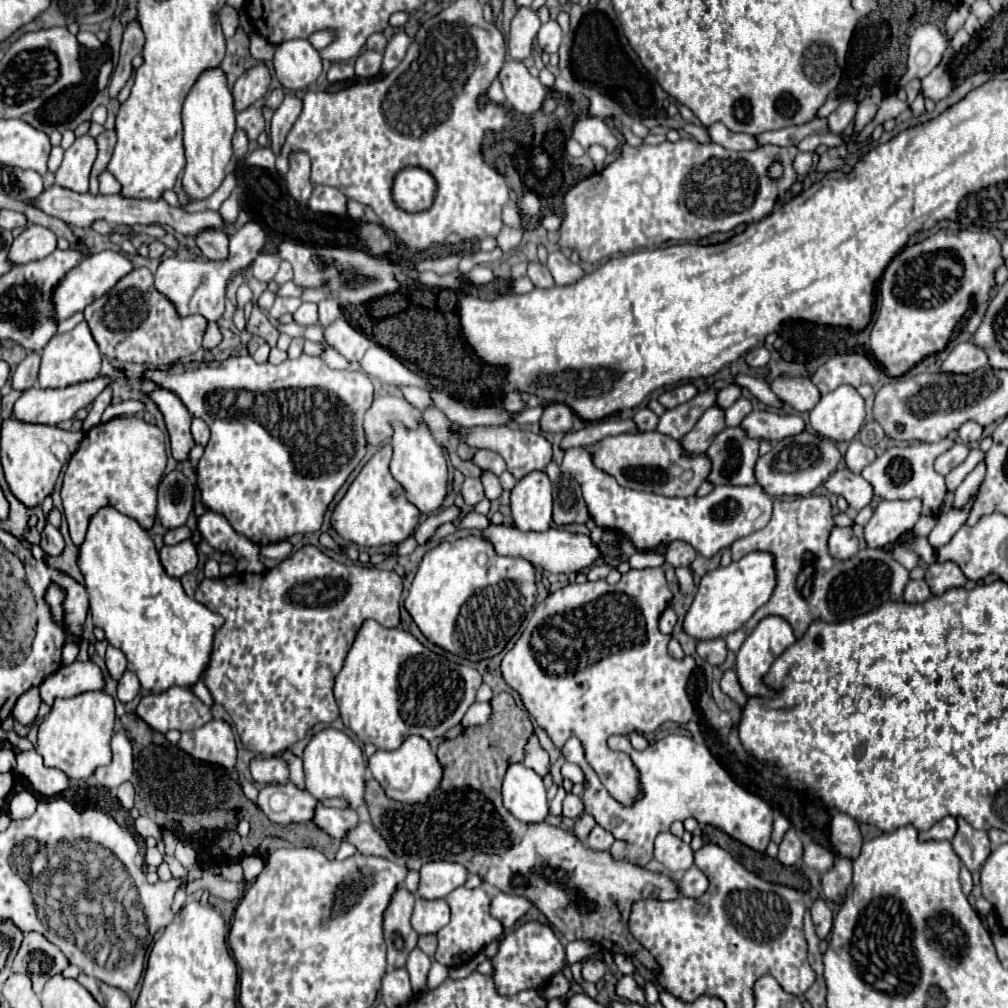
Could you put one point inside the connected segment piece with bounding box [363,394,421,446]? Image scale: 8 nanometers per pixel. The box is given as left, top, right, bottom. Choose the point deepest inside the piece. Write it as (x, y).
(376, 421)

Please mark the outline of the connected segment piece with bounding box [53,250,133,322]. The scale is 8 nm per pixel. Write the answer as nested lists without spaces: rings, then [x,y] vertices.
[[[105,250],[101,254],[93,254],[93,256],[85,258],[81,264],[71,268],[59,280],[59,284],[53,288],[53,318],[59,322],[59,320],[65,320],[65,318],[73,316],[75,312],[83,312],[85,306],[89,306],[93,300],[107,294],[131,270],[133,270],[131,260],[117,254],[117,252],[107,252]]]

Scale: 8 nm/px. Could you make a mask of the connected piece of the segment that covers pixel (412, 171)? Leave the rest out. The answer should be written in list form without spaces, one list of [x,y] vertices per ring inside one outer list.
[[[405,168],[395,176],[393,200],[407,212],[421,212],[433,204],[435,194],[433,176],[421,168]]]

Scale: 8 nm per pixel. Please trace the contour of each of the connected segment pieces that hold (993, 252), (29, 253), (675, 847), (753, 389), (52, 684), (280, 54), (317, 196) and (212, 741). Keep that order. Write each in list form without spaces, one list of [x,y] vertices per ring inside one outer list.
[[[941,228],[937,234],[903,248],[881,278],[881,310],[871,328],[869,346],[889,376],[903,376],[923,358],[945,350],[953,328],[971,302],[987,302],[995,272],[1003,264],[1001,244],[993,234]]]
[[[31,224],[21,232],[19,238],[15,238],[9,250],[9,260],[15,264],[41,260],[49,256],[55,248],[57,248],[57,236],[45,226]]]
[[[661,832],[655,838],[655,860],[659,860],[669,872],[689,870],[693,866],[693,850],[681,838],[671,832]]]
[[[739,374],[735,377],[735,383],[739,386],[747,388],[759,401],[767,406],[780,408],[784,405],[770,389],[770,386],[761,379],[761,381],[755,377]]]
[[[75,660],[69,666],[61,666],[57,674],[51,674],[45,678],[45,682],[39,686],[41,700],[45,704],[53,704],[57,698],[71,698],[89,690],[101,690],[103,688],[103,676],[97,664],[91,660],[79,662]]]
[[[289,40],[275,46],[275,76],[283,88],[307,90],[321,74],[321,56],[307,40]]]
[[[315,186],[307,200],[309,210],[337,214],[337,216],[343,216],[347,212],[345,204],[347,204],[345,194],[341,194],[337,188],[331,188],[331,186]]]
[[[211,720],[197,730],[183,732],[179,748],[189,752],[193,758],[225,766],[225,770],[235,768],[235,736],[231,732],[231,726],[223,720]]]

